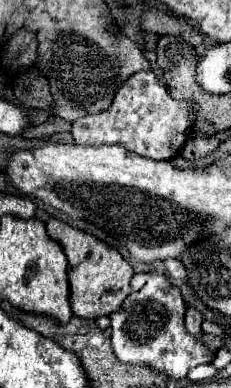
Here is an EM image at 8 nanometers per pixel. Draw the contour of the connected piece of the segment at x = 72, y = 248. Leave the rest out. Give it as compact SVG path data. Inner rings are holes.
M54 217L46 221L46 231L56 239L68 257L68 279L70 279L70 303L74 315L82 319L98 319L120 309L124 299L130 295L130 279L134 275L132 265L104 241L70 227Z

